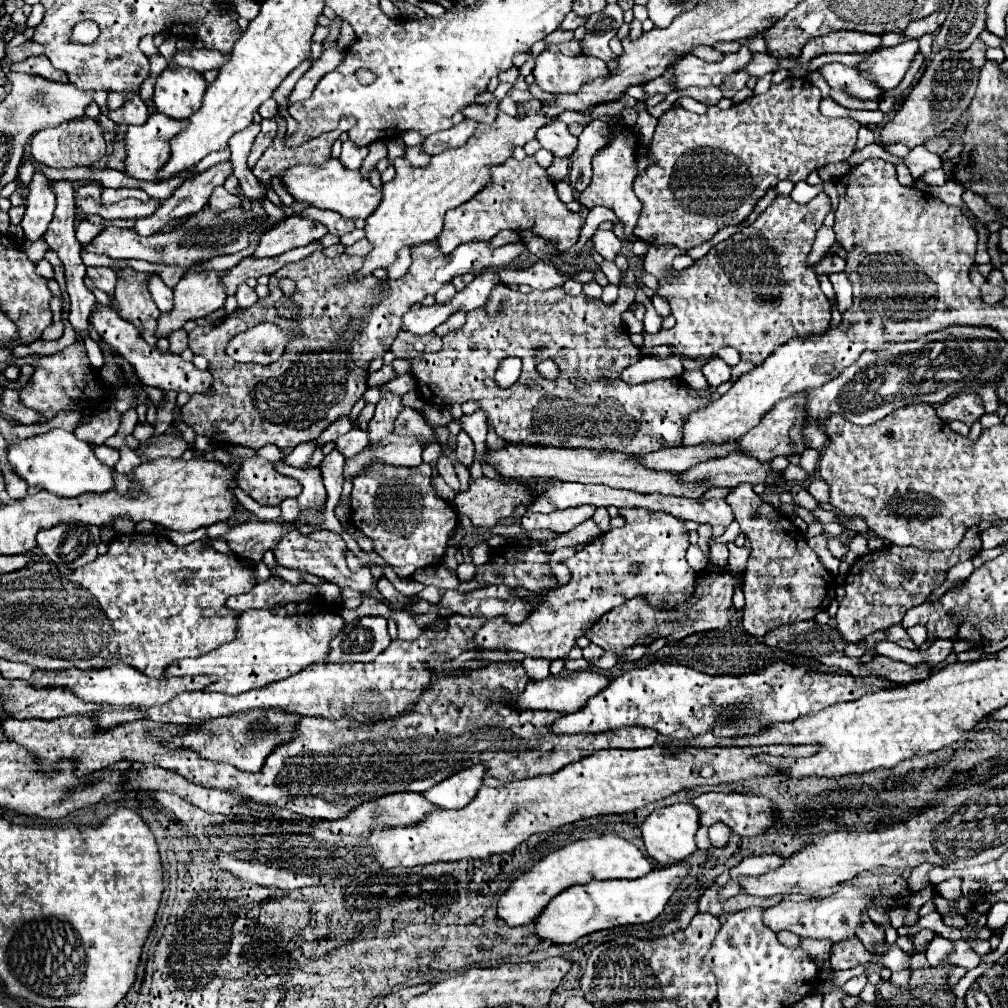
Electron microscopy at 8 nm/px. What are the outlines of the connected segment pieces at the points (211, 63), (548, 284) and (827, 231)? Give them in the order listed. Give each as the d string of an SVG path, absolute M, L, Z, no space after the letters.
M191 48L191 50L183 50L183 52L175 52L175 62L179 66L193 68L197 72L207 72L207 70L213 70L213 68L221 68L223 60L227 60L227 54L211 52L211 50L205 50L205 48L203 50Z
M541 260L525 270L511 270L511 268L497 270L497 276L507 286L509 284L529 284L535 290L563 286L563 282L567 280L565 276L561 276L561 272L551 262L541 262Z
M821 226L819 230L817 230L817 238L815 238L815 244L813 244L813 250L811 250L811 254L809 254L809 260L807 260L807 264L811 266L811 264L817 264L823 256L825 256L825 252L829 250L829 246L835 242L835 232L833 232L833 228L829 228L829 226Z

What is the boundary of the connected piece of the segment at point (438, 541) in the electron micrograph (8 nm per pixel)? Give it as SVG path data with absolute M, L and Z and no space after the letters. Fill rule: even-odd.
M377 462L353 478L351 496L351 522L373 540L375 552L383 556L399 578L407 578L419 568L441 564L458 517L453 506L435 494L429 464L421 464L417 468L399 468ZM397 530L411 532L403 536Z

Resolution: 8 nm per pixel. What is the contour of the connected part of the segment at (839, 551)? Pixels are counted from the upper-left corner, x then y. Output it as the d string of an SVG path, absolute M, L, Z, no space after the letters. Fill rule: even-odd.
M833 536L827 538L827 548L829 548L829 552L831 552L835 558L843 558L843 556L847 554L847 546L843 546L841 540L839 540L839 538L833 538Z

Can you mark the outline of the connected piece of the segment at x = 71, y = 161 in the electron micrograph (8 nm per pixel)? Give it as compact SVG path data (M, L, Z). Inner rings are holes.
M83 116L77 120L69 120L51 130L49 128L39 130L31 140L31 154L35 162L51 166L51 168L75 168L75 166L93 168L107 154L107 146L105 146L103 130L99 128L99 124Z

